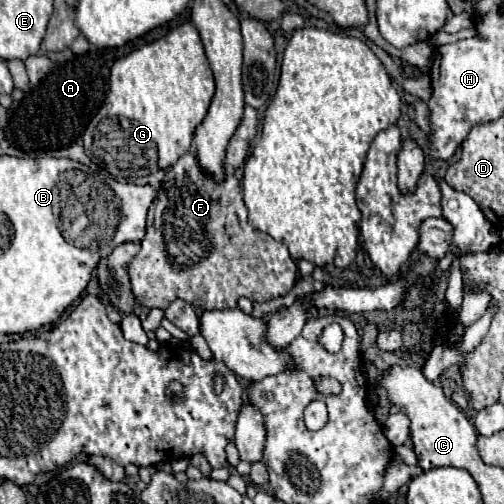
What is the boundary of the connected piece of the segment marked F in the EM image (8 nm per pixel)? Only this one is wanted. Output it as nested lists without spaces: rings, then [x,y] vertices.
[[[188,151],[168,169],[164,185],[158,191],[156,201],[148,211],[148,231],[142,241],[140,253],[128,265],[128,277],[132,293],[138,305],[148,309],[166,309],[176,297],[188,301],[196,309],[234,309],[240,297],[248,297],[256,303],[286,295],[296,281],[296,263],[284,243],[274,241],[270,235],[254,229],[246,217],[246,205],[236,177],[226,175],[224,183],[202,175],[194,153]]]

